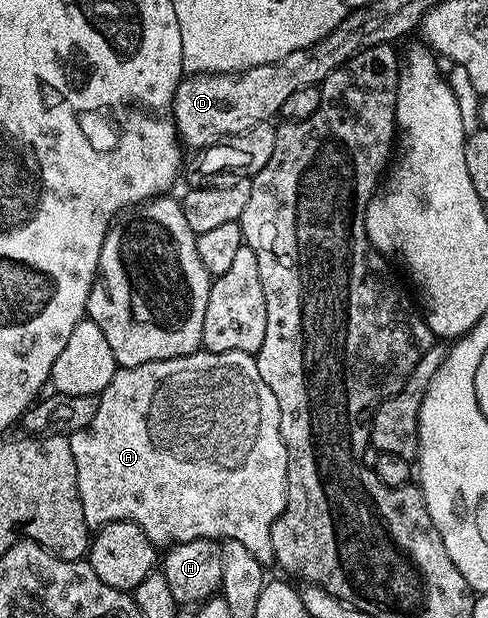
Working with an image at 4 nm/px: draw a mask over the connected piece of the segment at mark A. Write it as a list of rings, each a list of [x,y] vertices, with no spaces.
[[[205,349],[194,351],[184,357],[172,357],[160,361],[148,361],[135,367],[119,367],[108,381],[108,385],[98,396],[96,417],[82,431],[69,436],[72,457],[76,461],[76,477],[80,489],[80,501],[84,505],[84,521],[92,529],[115,523],[128,521],[140,525],[144,533],[155,545],[173,545],[197,539],[213,539],[215,541],[240,541],[256,561],[264,565],[274,563],[272,553],[272,525],[280,513],[284,513],[286,494],[288,493],[288,449],[284,449],[284,437],[280,433],[280,405],[276,405],[276,396],[272,389],[264,385],[264,377],[260,377],[258,360],[254,355],[243,351],[228,353],[212,353]]]

